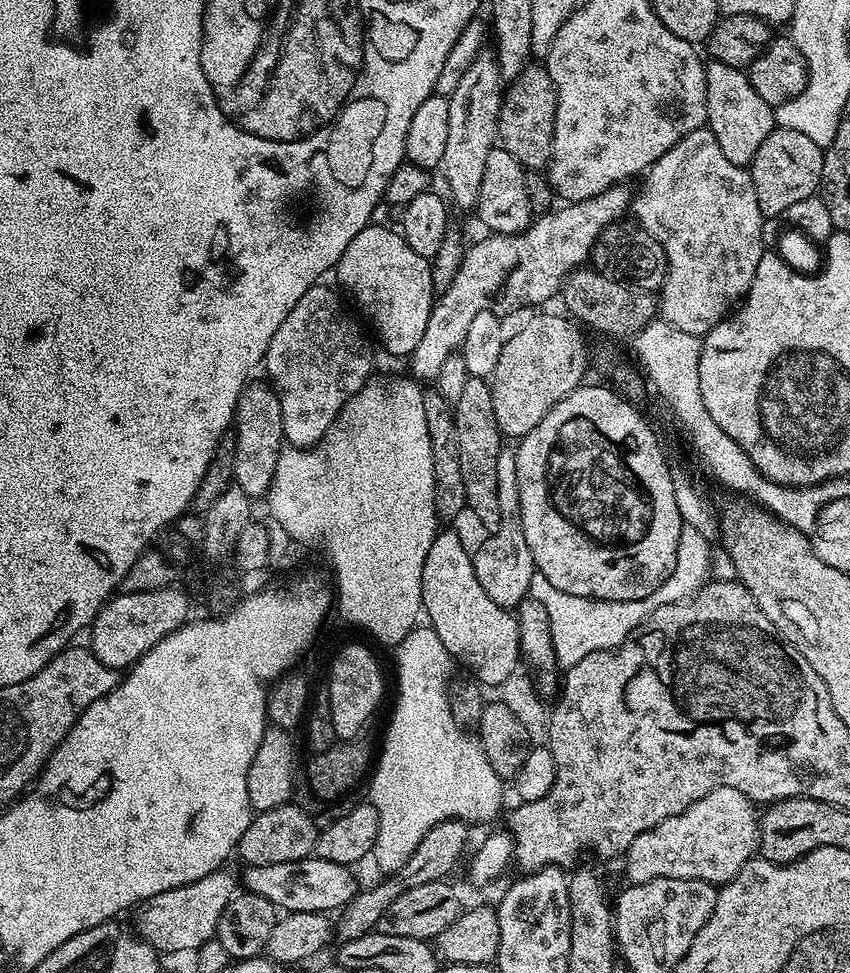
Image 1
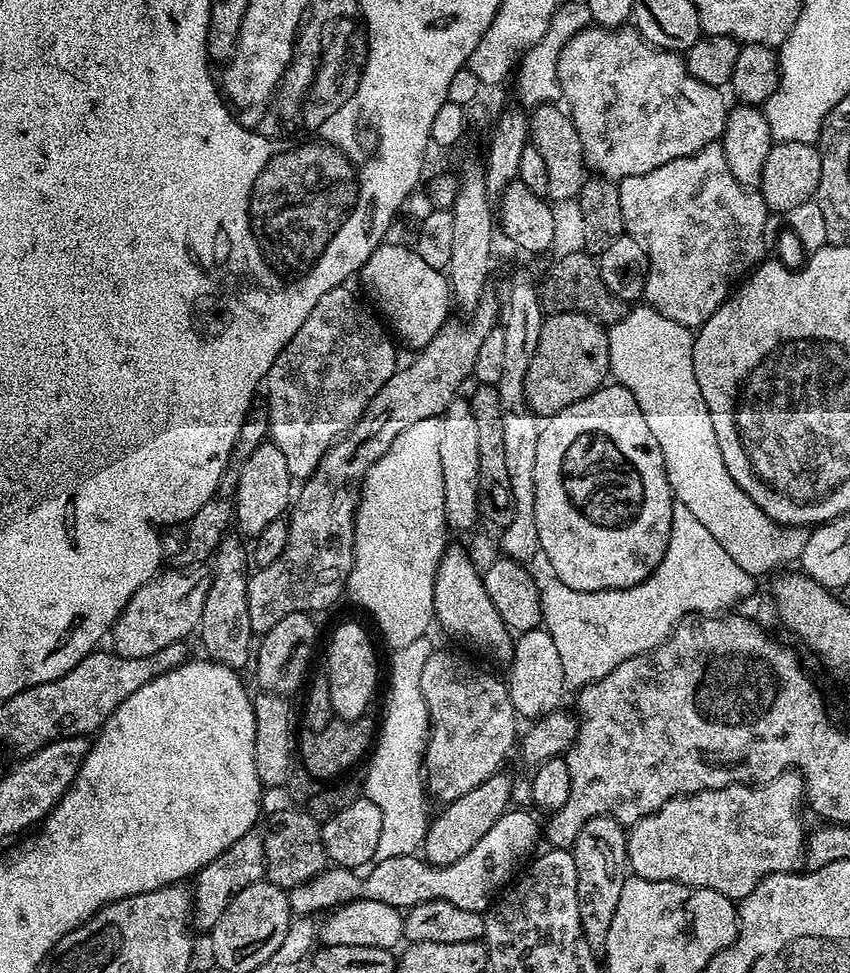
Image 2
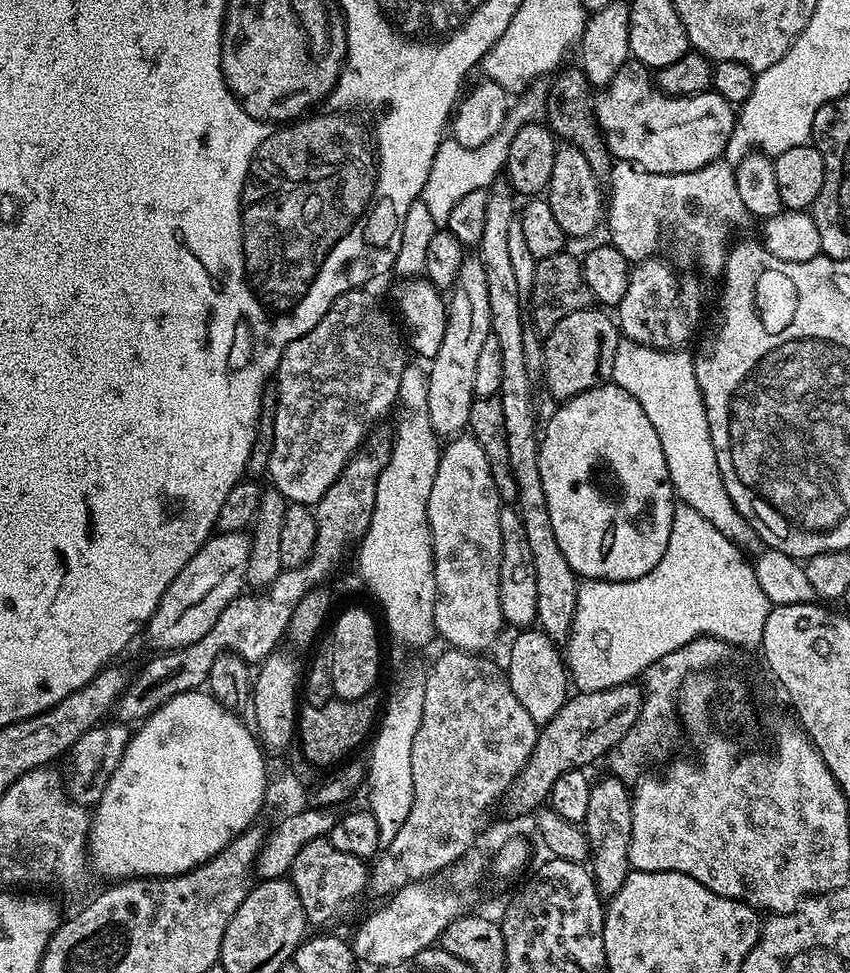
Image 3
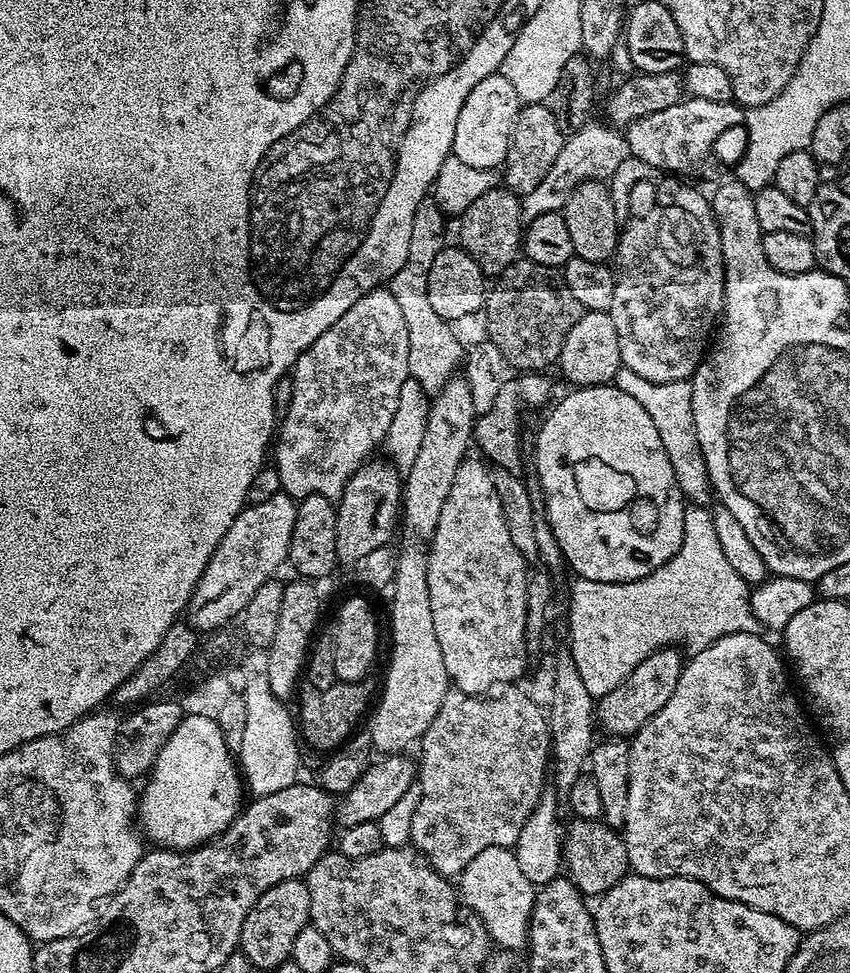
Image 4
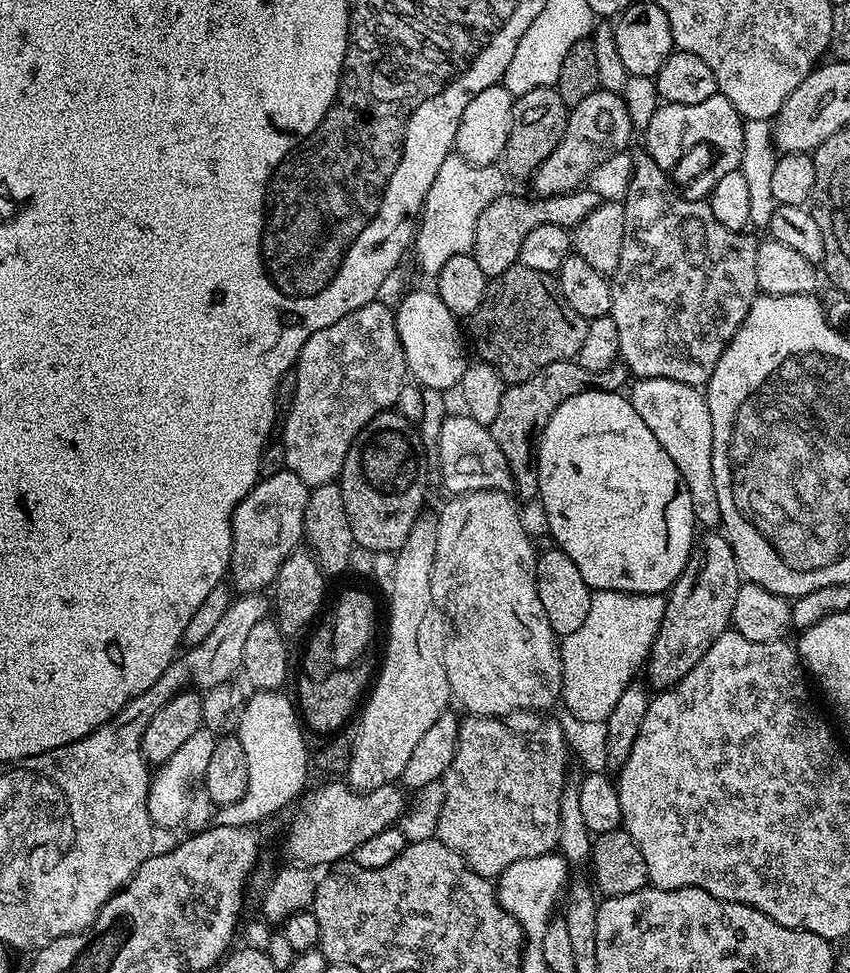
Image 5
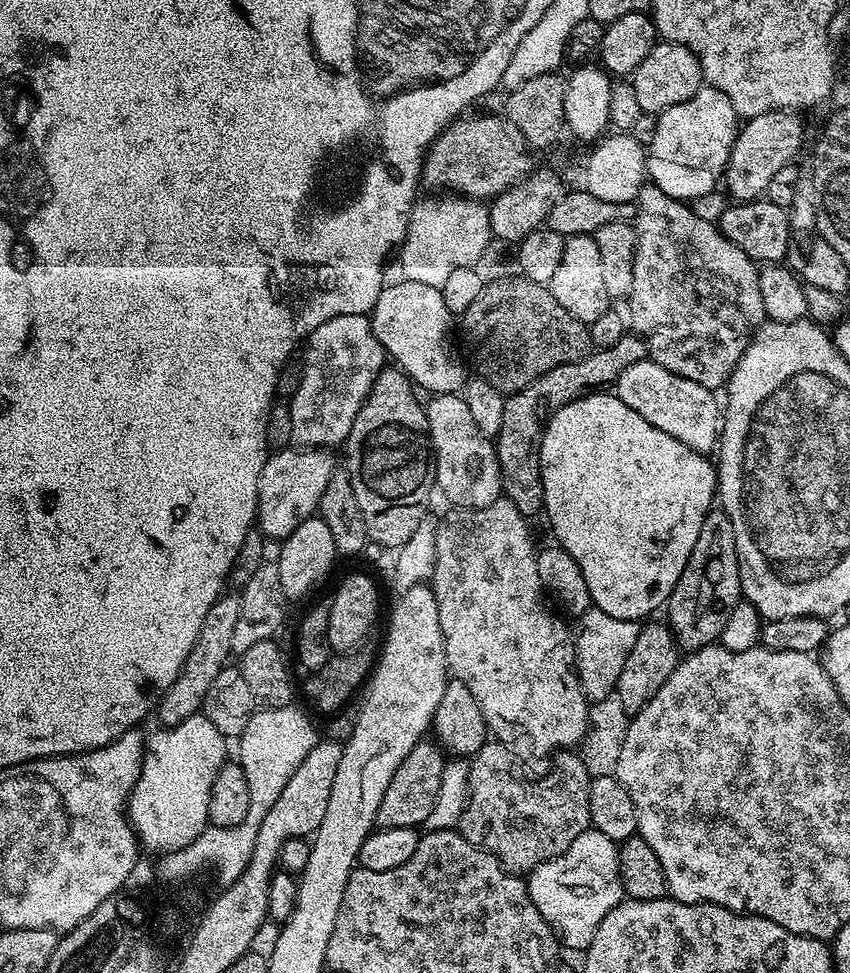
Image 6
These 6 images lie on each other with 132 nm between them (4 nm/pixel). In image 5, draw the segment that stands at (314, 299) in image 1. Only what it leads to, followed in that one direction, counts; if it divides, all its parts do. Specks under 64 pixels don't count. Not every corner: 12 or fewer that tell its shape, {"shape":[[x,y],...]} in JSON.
{"shape":[[391,307],[318,330],[294,365],[287,471],[309,489],[396,408],[409,375]]}

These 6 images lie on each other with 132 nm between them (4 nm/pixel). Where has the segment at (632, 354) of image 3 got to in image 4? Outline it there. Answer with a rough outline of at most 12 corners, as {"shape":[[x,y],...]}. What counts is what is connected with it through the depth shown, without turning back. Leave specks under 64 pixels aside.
{"shape":[[621,367],[614,384],[650,414],[685,501],[714,493],[691,383]]}

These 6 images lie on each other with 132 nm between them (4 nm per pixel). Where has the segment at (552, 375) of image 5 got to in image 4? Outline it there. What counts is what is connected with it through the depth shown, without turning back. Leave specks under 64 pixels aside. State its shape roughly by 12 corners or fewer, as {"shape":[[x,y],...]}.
{"shape":[[513,375],[476,417],[479,455],[519,473],[520,411],[548,400],[547,375]]}

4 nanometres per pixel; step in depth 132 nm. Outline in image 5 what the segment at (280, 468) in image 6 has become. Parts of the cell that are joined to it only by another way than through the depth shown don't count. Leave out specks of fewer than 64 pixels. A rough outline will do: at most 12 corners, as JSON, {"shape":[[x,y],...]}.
{"shape":[[265,476],[232,515],[230,584],[273,583],[301,547],[308,485]]}

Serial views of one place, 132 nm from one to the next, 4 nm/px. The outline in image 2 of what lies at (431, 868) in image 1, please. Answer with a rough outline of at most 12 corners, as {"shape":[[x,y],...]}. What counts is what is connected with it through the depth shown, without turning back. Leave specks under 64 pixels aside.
{"shape":[[491,776],[431,817],[422,845],[444,868],[509,811],[513,777]]}

